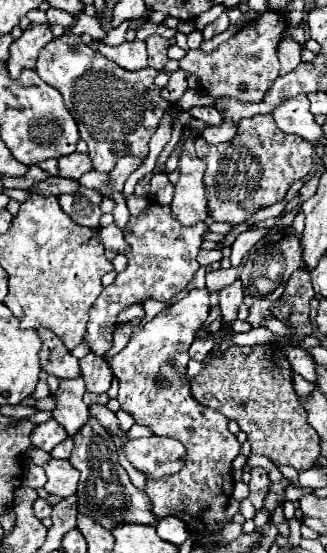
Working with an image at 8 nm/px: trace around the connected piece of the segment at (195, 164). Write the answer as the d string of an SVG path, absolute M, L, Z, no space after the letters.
M194 138L184 142L184 152L180 158L180 178L175 184L175 192L170 208L172 216L182 226L194 226L208 218L206 212L206 194L204 194L204 176L206 164L198 160L194 152Z

